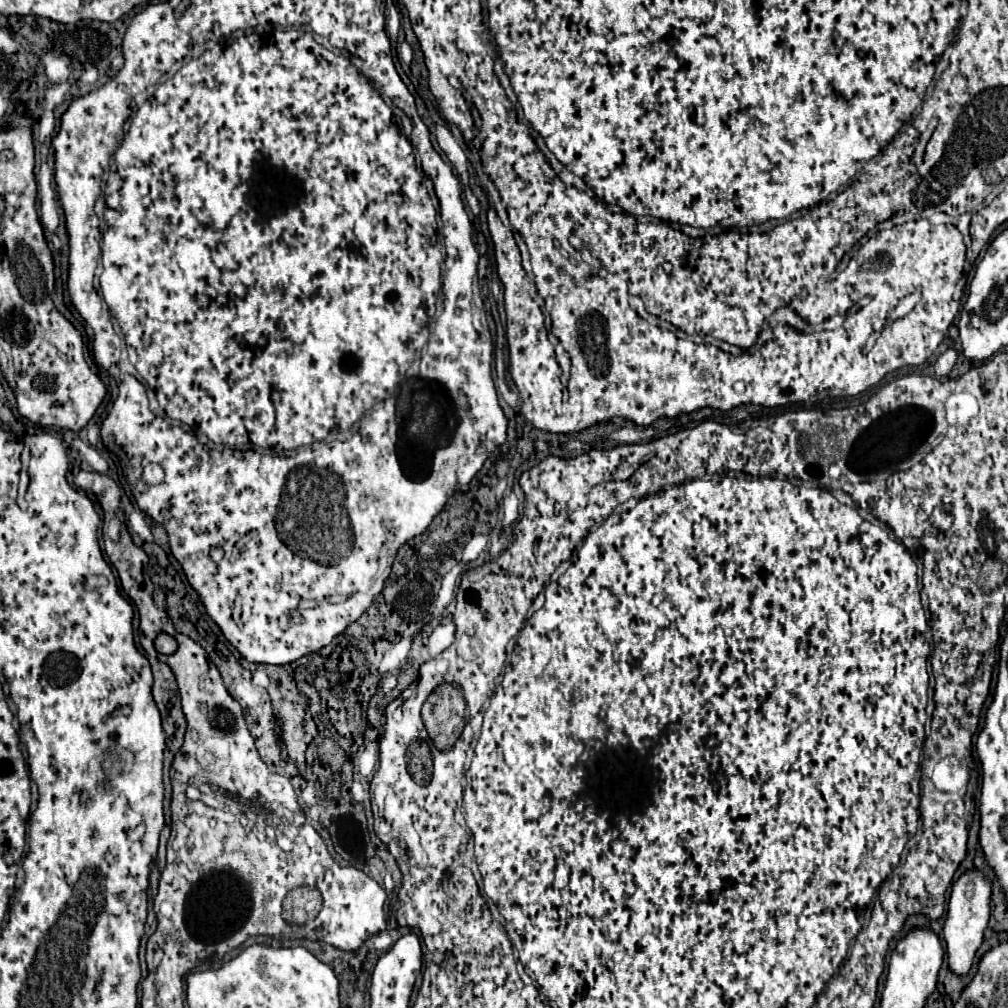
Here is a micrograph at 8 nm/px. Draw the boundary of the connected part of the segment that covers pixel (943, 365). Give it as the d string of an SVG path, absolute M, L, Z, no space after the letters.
M953 350L941 354L939 360L935 362L935 374L937 374L937 376L945 376L945 374L949 374L951 368L953 368L953 364L955 364L955 360L957 360L957 352L953 352Z

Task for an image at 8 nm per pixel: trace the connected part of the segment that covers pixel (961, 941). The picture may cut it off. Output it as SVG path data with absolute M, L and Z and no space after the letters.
M975 870L965 872L953 884L953 892L947 908L947 920L943 926L943 936L947 942L947 962L953 974L967 976L975 962L975 954L983 944L983 934L989 920L989 898L991 898L991 882L985 880L981 874L977 874Z

